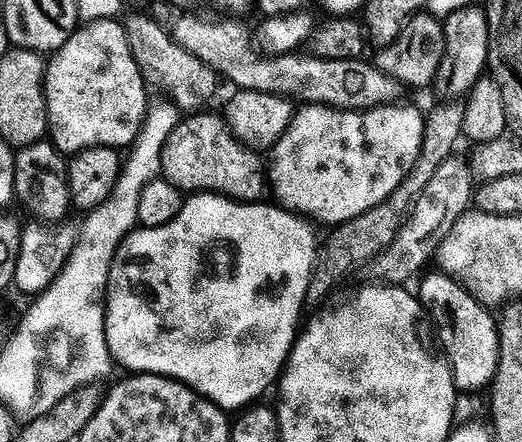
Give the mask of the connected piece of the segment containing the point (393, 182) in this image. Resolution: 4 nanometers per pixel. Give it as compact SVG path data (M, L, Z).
M398 104L376 106L374 109L365 112L356 110L335 110L332 106L303 105L301 109L295 113L294 120L288 128L288 132L275 144L272 151L272 157L274 157L274 166L272 162L272 194L275 194L275 196L279 198L275 199L277 199L285 209L299 216L305 216L315 223L323 222L324 225L330 226L329 228L343 226L346 222L351 222L356 216L360 216L364 212L376 208L384 200L388 200L392 196L392 192L396 192L396 188L400 188L400 184L406 179L408 172L416 164L416 160L420 156L420 148L425 138L426 128L426 118L423 112L421 114L414 106L394 105Z

